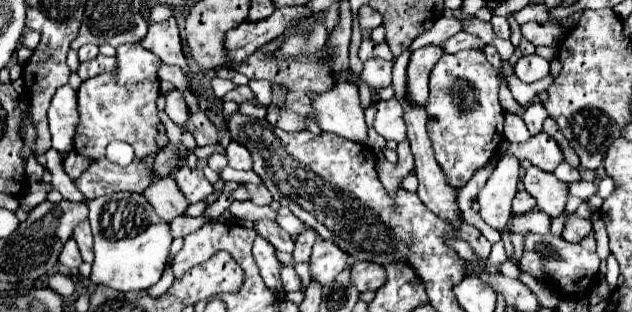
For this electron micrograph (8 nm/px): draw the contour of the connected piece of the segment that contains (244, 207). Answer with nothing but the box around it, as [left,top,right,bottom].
[230,201,278,222]

